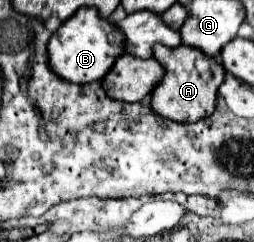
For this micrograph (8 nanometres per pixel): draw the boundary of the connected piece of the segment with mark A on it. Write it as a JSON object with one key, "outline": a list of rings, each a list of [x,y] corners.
{"outline":[[[154,45],[154,59],[164,67],[164,77],[150,93],[150,107],[156,115],[178,123],[194,123],[214,111],[216,93],[226,75],[224,67],[216,59],[206,57],[204,53],[188,45],[180,45],[174,49]]]}

